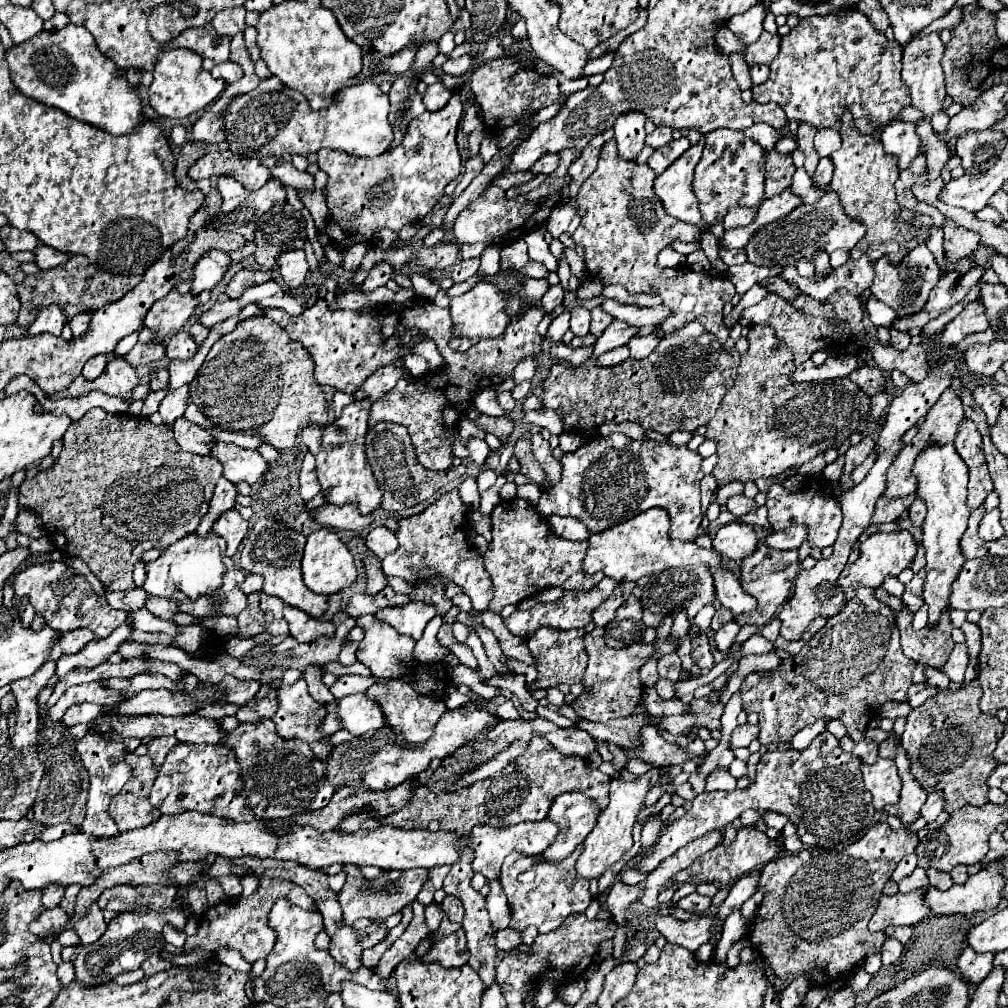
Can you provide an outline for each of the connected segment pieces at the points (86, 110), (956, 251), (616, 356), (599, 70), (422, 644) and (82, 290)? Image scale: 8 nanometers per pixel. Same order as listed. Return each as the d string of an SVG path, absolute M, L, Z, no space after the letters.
M66 24L64 28L54 30L54 32L42 30L22 44L12 44L6 58L10 64L10 78L22 94L26 94L28 98L34 98L46 106L54 106L76 120L82 120L82 122L92 124L100 130L106 130L110 134L120 136L120 134L132 132L142 118L142 104L140 104L136 88L128 86L126 78L114 76L116 64L112 64L112 60L106 58L96 48L92 34L84 26Z
M946 218L944 220L944 248L946 248L946 256L948 260L956 262L964 256L970 256L978 244L980 244L980 236L978 232L966 230L960 224L956 224L954 220Z
M620 346L620 348L614 348L614 350L608 350L608 352L600 354L600 356L596 358L596 364L598 364L598 366L614 366L614 364L624 362L628 356L630 356L628 346Z
M612 52L610 54L604 54L600 58L594 58L590 60L584 70L582 70L582 76L592 76L592 74L604 74L612 64Z
M436 616L430 620L430 624L426 626L422 638L416 642L414 646L414 658L418 658L418 662L422 664L422 660L426 660L428 664L434 664L434 662L444 662L444 658L450 654L444 646L438 644L436 640L436 632L440 630L440 626L444 624L444 618L442 616Z
M68 256L68 260L56 268L42 270L34 276L26 276L20 284L16 284L18 296L20 296L20 312L18 312L18 326L28 328L40 310L44 310L50 304L58 304L64 310L66 322L72 320L72 316L80 312L94 312L102 308L104 304L116 302L122 296L126 296L142 276L116 276L110 272L104 272L96 264L90 264L84 256Z

